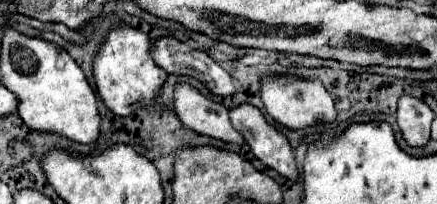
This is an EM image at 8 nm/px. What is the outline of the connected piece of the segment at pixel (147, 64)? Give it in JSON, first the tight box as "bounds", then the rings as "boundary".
{"bounds":[93,22,167,116],"boundary":[[[117,22],[109,28],[93,56],[93,78],[97,92],[105,106],[117,116],[129,116],[133,110],[149,106],[157,96],[159,86],[167,78],[167,72],[149,58],[149,44],[151,40],[145,32]]]}

